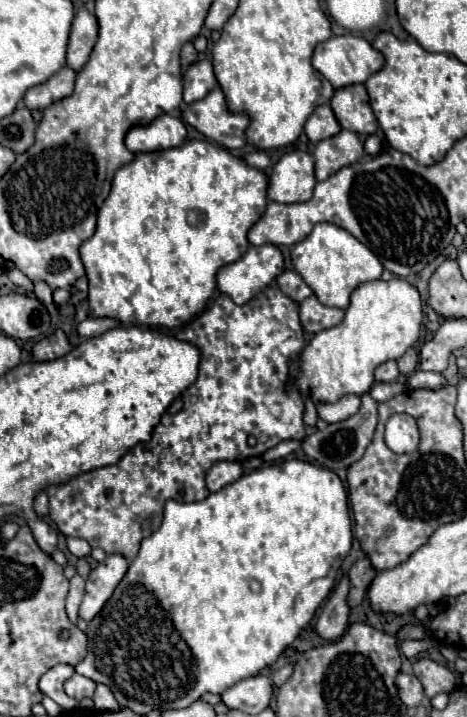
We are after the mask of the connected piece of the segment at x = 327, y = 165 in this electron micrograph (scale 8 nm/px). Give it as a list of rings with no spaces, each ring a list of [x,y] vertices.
[[[341,130],[339,134],[321,140],[313,150],[317,180],[327,180],[331,174],[341,170],[343,166],[353,164],[363,154],[363,142],[355,132]]]

